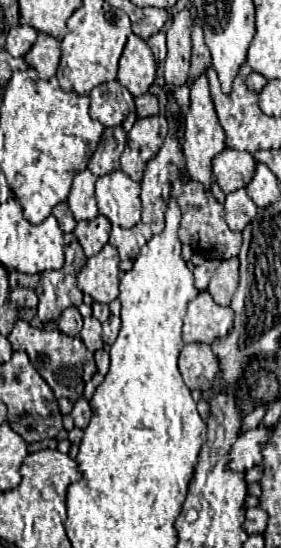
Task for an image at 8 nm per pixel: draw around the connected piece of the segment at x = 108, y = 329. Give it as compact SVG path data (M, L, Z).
M109 316L107 322L103 322L103 340L105 344L113 344L117 334L119 334L119 326L121 326L121 320L117 316Z

